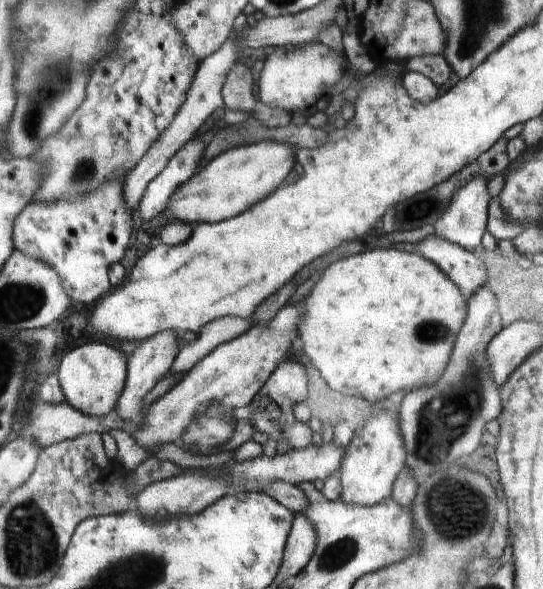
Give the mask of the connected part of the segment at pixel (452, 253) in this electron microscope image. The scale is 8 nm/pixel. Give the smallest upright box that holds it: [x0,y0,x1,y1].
[411,234,488,300]

